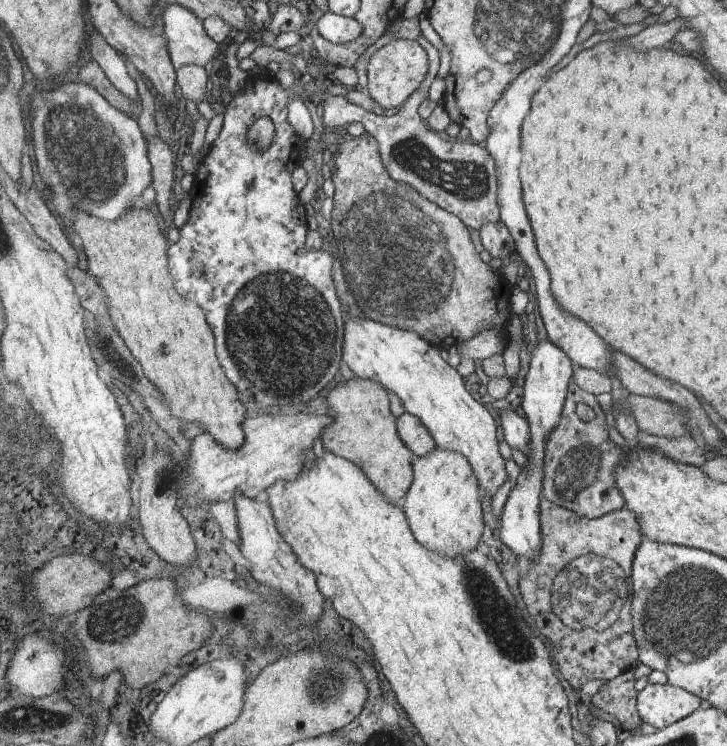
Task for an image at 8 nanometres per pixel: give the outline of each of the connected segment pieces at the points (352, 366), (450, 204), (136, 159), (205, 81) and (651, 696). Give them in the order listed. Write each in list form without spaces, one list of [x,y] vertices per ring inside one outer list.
[[[353,316],[349,322],[346,322],[344,361],[353,374],[359,378],[375,380],[381,386],[385,386],[389,392],[395,393],[406,411],[421,418],[421,422],[424,422],[425,426],[429,428],[429,432],[433,434],[439,447],[445,448],[445,450],[455,450],[468,458],[477,474],[483,494],[497,494],[499,488],[503,486],[503,482],[507,480],[505,458],[501,456],[501,448],[499,448],[499,426],[497,426],[495,418],[491,416],[491,412],[485,408],[485,404],[480,403],[469,386],[465,386],[463,376],[439,354],[439,349],[440,347],[427,342],[413,330],[379,324],[367,316],[365,318]]]
[[[419,36],[419,44],[427,50],[427,56],[429,56],[429,74],[424,80],[424,84],[417,89],[416,93],[412,94],[412,97],[398,110],[393,113],[387,113],[386,115],[377,115],[371,112],[367,112],[365,108],[356,106],[353,102],[349,102],[347,98],[343,96],[331,96],[328,94],[328,88],[335,82],[332,79],[331,68],[328,62],[319,55],[315,58],[311,57],[309,60],[309,74],[308,77],[312,81],[316,81],[315,84],[322,90],[326,90],[327,96],[323,99],[322,110],[322,122],[324,127],[332,128],[334,126],[343,126],[343,124],[359,123],[364,124],[366,132],[371,137],[376,137],[380,142],[380,153],[382,159],[392,175],[393,179],[401,181],[402,183],[410,184],[417,187],[417,190],[421,191],[422,195],[425,195],[427,200],[437,203],[437,206],[449,210],[450,213],[457,214],[459,218],[467,226],[474,230],[480,231],[485,224],[493,224],[502,220],[501,211],[498,199],[498,178],[496,175],[496,159],[489,152],[488,147],[482,143],[477,143],[473,140],[459,140],[456,137],[449,137],[446,133],[436,133],[429,130],[425,121],[419,116],[419,106],[423,104],[424,100],[429,98],[429,86],[431,82],[435,80],[435,75],[439,67],[439,51],[437,51],[431,42],[425,38],[425,36]]]
[[[79,79],[72,82],[57,81],[49,90],[49,100],[47,100],[47,92],[41,92],[41,98],[37,92],[35,100],[41,102],[43,106],[35,112],[35,118],[32,118],[32,141],[37,146],[35,148],[37,154],[39,150],[45,150],[45,162],[49,164],[45,178],[53,182],[49,186],[57,186],[57,182],[61,182],[61,188],[66,190],[74,208],[77,206],[85,212],[111,221],[120,218],[133,206],[142,204],[141,196],[151,186],[153,170],[147,156],[145,130],[141,130],[135,118],[121,112],[105,96],[101,96],[93,86]]]
[[[191,63],[181,66],[176,71],[178,86],[187,99],[197,100],[197,102],[208,99],[210,88],[208,68]]]
[[[649,683],[638,693],[638,710],[648,728],[658,730],[691,716],[700,709],[701,699],[671,683]]]

